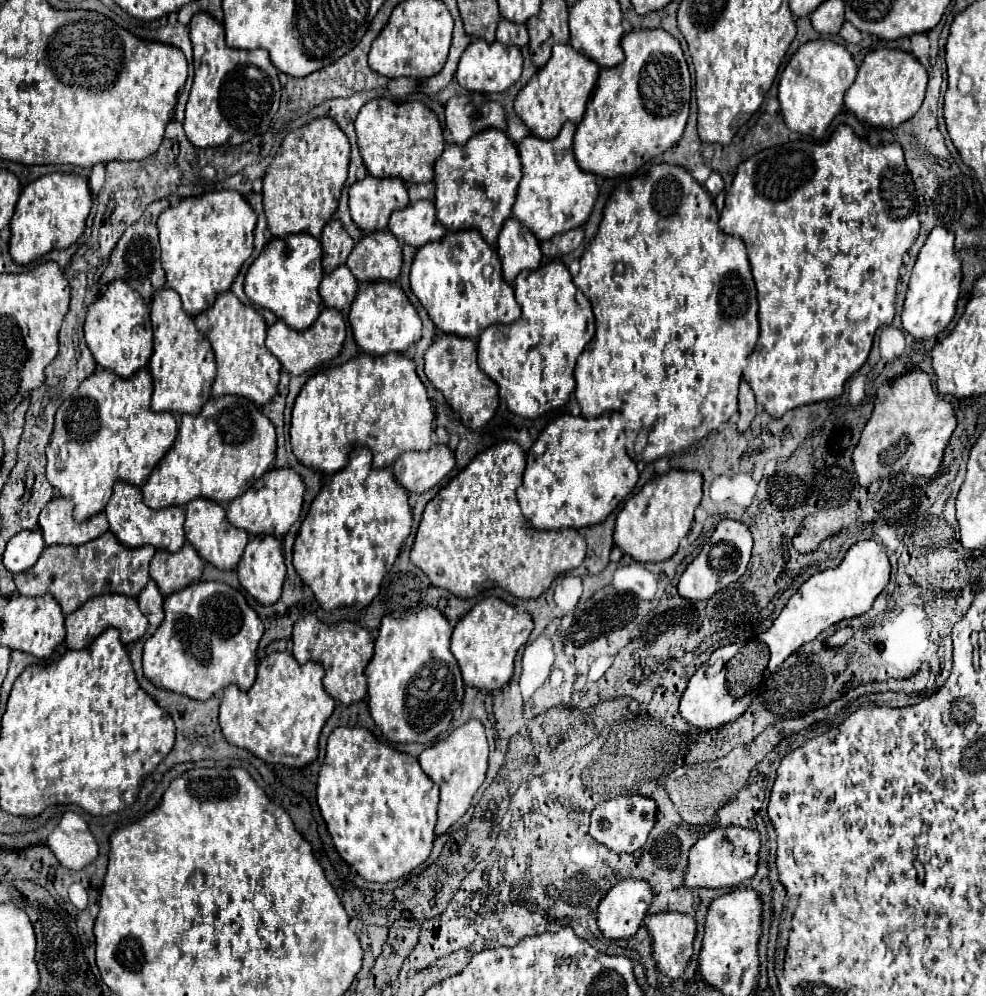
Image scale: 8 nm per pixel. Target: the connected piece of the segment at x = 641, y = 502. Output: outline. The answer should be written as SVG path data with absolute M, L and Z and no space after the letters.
M670 469L664 475L648 481L634 497L626 501L616 519L614 543L626 555L640 563L664 561L672 557L680 541L688 535L694 521L694 509L702 499L702 475L698 471Z

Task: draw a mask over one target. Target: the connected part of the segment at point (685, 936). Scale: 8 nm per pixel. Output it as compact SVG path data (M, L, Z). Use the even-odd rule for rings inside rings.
M658 913L646 915L644 925L652 939L656 971L670 979L680 977L692 955L692 941L696 935L694 919L682 913Z

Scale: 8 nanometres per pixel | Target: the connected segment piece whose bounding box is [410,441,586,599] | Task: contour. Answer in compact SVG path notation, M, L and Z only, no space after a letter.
M502 441L478 453L464 471L460 471L444 489L440 489L432 501L428 501L410 559L428 575L432 585L442 587L462 599L478 597L494 587L502 587L520 599L536 599L560 573L582 565L586 557L586 541L576 529L536 529L520 513L516 489L522 485L524 467L526 457L520 445L514 441Z

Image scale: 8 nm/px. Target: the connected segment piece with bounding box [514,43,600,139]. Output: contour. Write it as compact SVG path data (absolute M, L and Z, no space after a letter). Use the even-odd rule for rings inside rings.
M566 43L552 47L550 61L544 67L540 67L538 73L534 73L534 77L526 83L526 87L518 93L514 101L518 117L526 123L526 127L534 137L540 139L556 137L564 121L574 123L582 121L588 95L598 79L598 71L600 71L598 63L580 55L576 49L572 49L572 45Z

